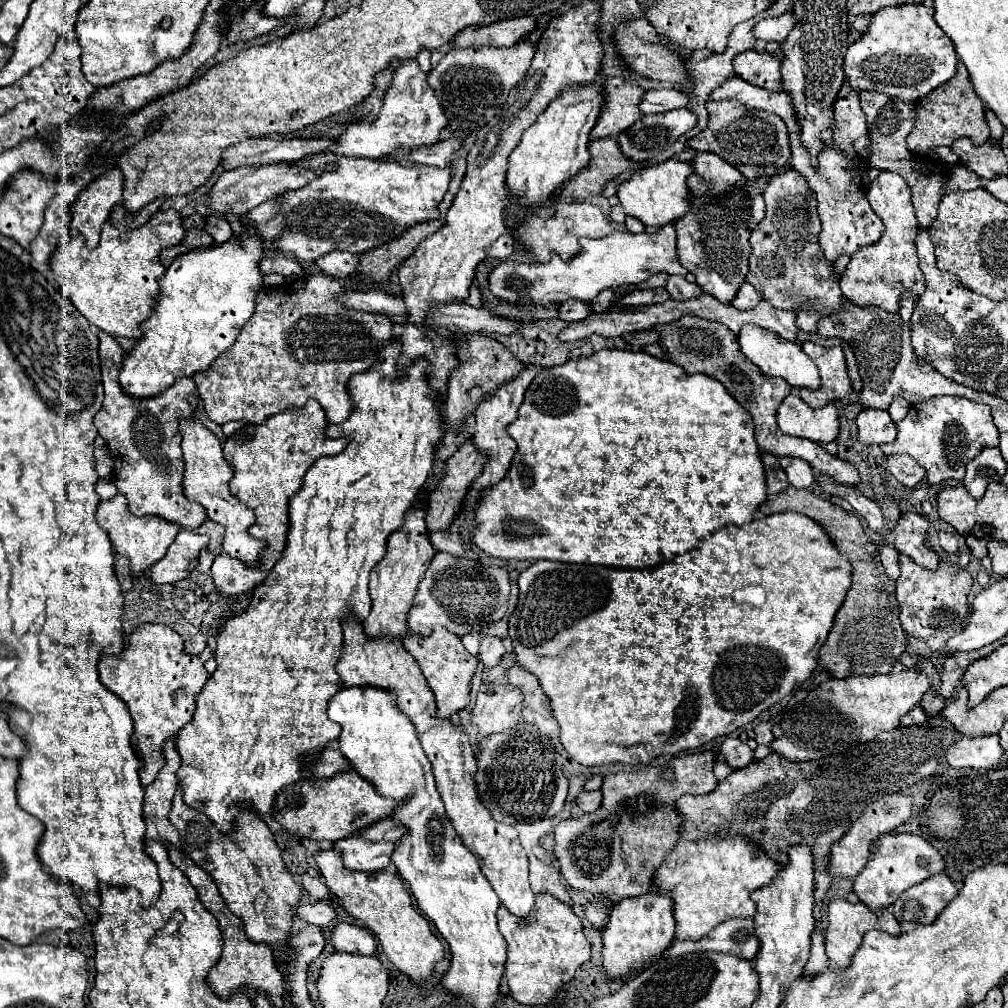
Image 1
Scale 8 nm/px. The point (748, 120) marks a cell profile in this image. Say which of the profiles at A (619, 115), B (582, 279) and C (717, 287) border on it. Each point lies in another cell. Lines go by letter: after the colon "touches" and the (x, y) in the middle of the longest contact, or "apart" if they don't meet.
A: apart
B: apart
C: touches (759, 176)

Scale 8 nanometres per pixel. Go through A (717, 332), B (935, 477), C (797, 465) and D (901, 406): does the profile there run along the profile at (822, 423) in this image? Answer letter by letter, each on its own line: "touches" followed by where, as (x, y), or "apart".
A: touches (784, 432)
B: apart
C: apart
D: apart

